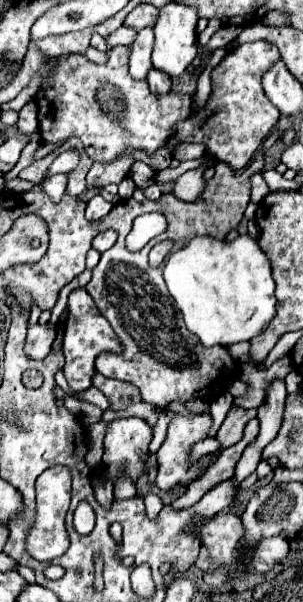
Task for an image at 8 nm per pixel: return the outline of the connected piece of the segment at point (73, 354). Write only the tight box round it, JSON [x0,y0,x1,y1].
[64,288,120,392]

